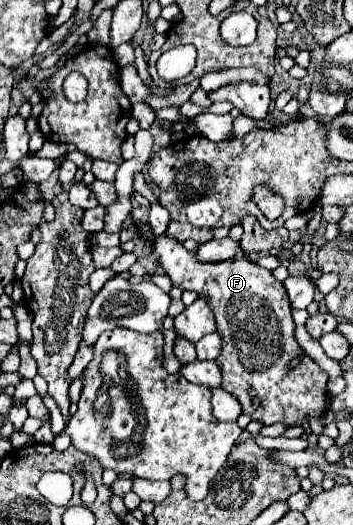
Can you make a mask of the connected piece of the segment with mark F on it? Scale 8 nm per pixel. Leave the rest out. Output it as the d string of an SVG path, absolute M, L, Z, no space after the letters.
M144 230L144 238L150 246L154 246L156 254L160 256L160 264L164 272L170 276L170 280L180 286L182 290L194 290L196 294L204 296L214 310L218 334L222 338L222 354L216 360L222 370L222 388L238 398L242 404L242 412L252 416L252 420L260 420L264 424L276 424L284 422L288 426L300 426L304 416L322 416L326 412L326 380L328 374L320 370L320 366L310 358L302 356L302 364L296 368L290 368L290 358L296 358L300 354L300 344L294 338L294 320L290 316L290 302L286 296L286 290L282 282L278 282L270 270L260 268L256 262L250 262L246 258L232 258L218 264L206 264L198 262L196 254L188 252L178 240L172 240L168 236L154 236L152 230Z

